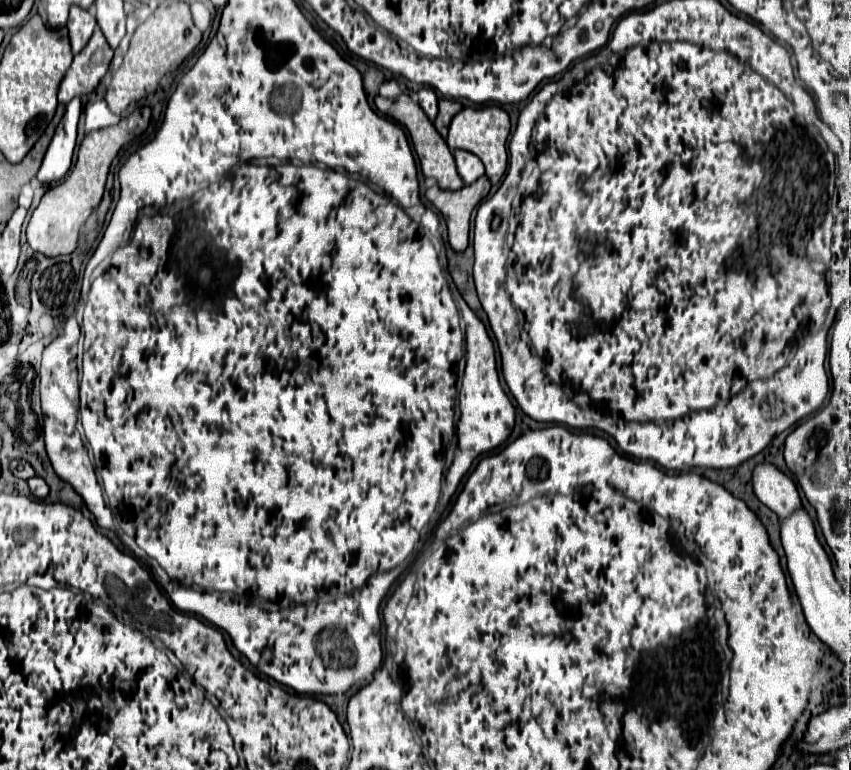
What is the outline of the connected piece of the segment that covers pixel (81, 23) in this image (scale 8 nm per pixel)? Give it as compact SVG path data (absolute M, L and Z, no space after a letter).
M72 6L66 26L68 26L68 32L70 32L72 52L78 54L86 46L86 42L90 40L94 26L96 26L96 18L88 10L84 10L80 6Z

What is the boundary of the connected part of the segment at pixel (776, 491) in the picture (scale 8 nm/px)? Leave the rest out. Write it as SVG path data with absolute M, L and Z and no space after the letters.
M764 462L754 468L752 488L756 498L766 504L772 512L776 512L780 520L802 506L796 484L774 464Z

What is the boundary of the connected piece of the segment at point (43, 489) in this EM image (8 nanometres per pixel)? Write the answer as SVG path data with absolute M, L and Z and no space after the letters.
M40 476L30 478L30 480L28 480L28 486L30 486L30 492L32 492L36 498L40 498L40 500L44 500L44 498L48 496L48 492L50 492L48 484L46 484Z

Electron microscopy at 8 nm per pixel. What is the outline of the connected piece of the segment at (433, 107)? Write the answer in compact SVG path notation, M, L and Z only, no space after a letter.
M422 88L420 92L418 92L418 104L420 104L420 108L426 112L426 116L430 118L430 120L434 120L436 118L436 114L438 114L438 96L436 96L436 92L432 90L432 88Z

